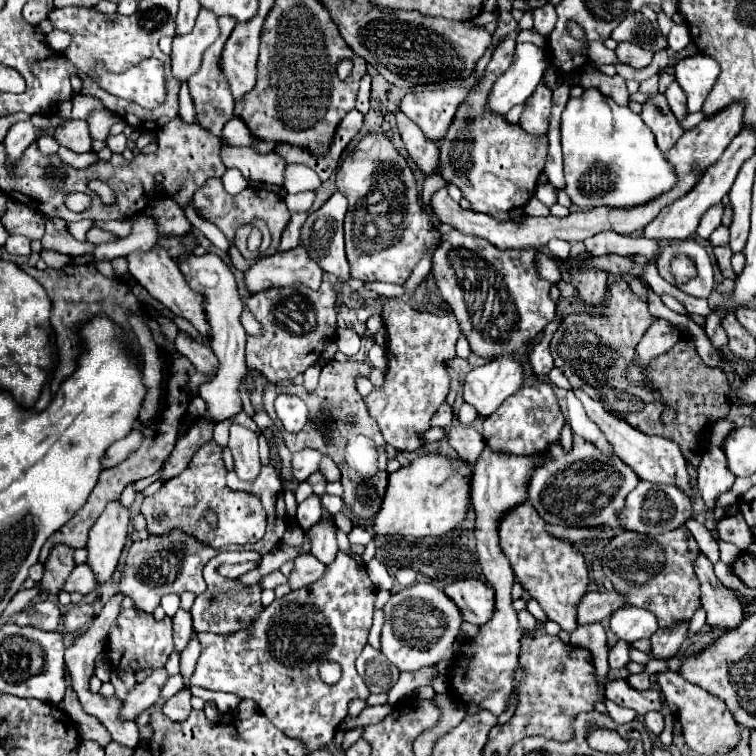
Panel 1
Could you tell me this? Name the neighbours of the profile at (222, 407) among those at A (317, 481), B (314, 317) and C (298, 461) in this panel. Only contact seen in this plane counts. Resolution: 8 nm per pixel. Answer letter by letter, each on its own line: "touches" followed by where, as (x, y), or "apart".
A: apart
B: touches (244, 351)
C: apart

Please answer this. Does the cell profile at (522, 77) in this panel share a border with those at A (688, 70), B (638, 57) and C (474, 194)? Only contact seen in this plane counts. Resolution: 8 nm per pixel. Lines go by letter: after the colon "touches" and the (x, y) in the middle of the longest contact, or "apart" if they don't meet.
A: apart
B: apart
C: touches (493, 84)

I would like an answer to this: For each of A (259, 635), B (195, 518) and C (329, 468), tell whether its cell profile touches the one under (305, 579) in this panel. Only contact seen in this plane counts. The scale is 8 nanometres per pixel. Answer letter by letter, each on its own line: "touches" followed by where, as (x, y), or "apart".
A: touches (310, 583)
B: apart
C: apart

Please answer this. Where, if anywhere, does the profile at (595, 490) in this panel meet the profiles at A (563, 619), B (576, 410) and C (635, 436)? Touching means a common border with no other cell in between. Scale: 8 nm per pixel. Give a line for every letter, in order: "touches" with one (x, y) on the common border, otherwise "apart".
A: touches (536, 511)
B: touches (593, 443)
C: touches (627, 465)

